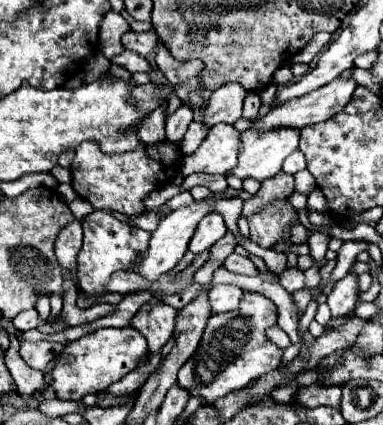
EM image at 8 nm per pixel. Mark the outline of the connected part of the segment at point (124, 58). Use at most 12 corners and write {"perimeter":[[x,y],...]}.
{"perimeter":[[123,51],[109,59],[129,73],[149,71],[147,59],[133,51]]}

